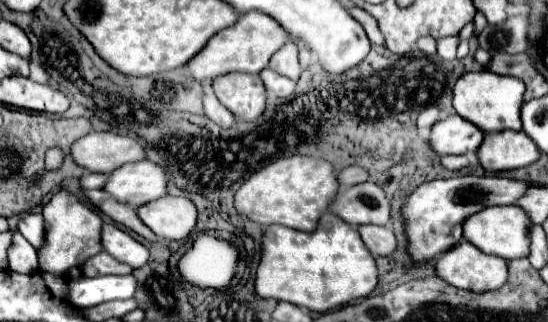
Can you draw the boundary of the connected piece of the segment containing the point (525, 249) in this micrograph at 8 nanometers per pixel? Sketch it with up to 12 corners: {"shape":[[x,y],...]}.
{"shape":[[488,207],[464,237],[502,259],[530,255],[522,207]]}

